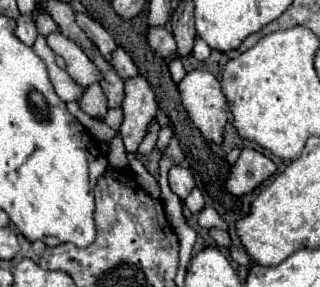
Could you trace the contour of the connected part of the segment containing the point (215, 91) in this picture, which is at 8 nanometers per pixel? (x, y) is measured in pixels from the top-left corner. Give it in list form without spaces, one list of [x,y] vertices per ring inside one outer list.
[[[193,69],[179,81],[177,87],[181,103],[201,135],[207,141],[221,143],[227,123],[227,99],[217,77],[209,71]]]

